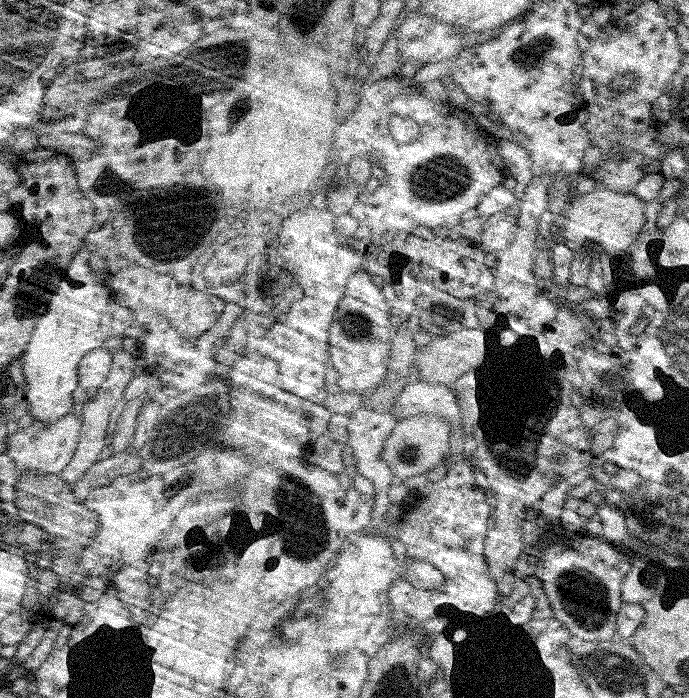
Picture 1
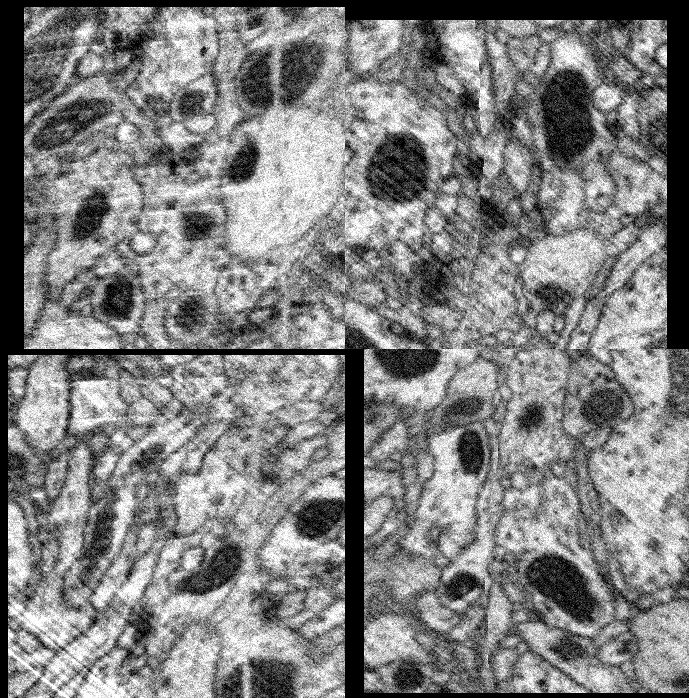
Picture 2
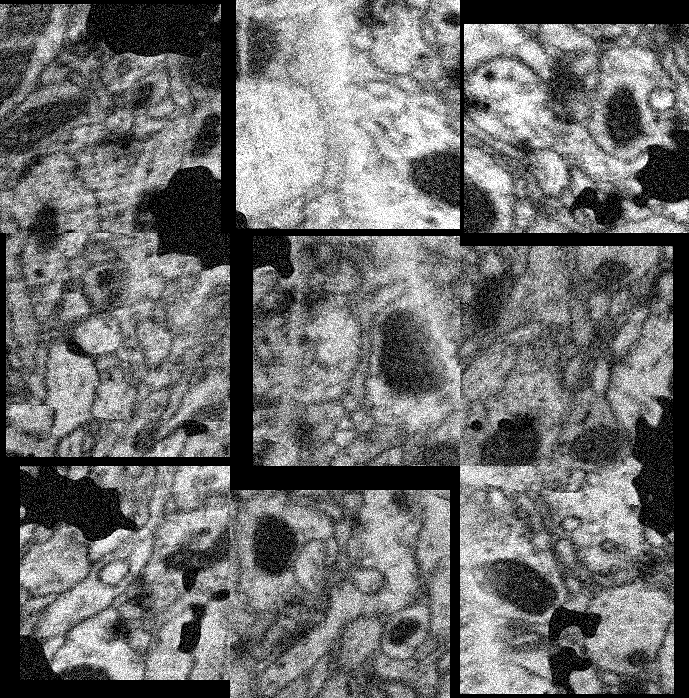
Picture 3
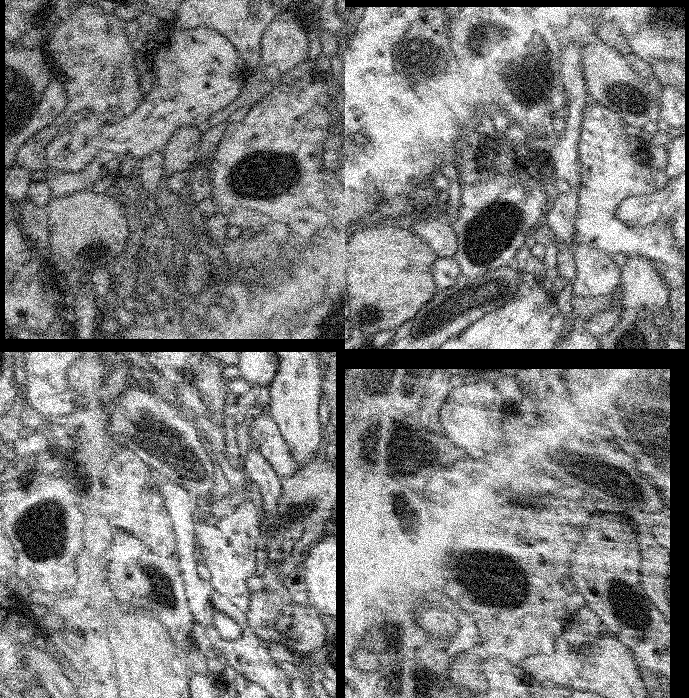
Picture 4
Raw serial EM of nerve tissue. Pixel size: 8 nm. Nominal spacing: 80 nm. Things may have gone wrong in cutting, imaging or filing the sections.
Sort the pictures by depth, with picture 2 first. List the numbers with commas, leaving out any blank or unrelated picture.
2, 3, 4, 1

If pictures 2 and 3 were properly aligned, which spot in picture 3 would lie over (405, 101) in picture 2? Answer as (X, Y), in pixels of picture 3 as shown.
(437, 112)

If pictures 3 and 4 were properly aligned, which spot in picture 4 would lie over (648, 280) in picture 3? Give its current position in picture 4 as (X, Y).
(57, 264)

